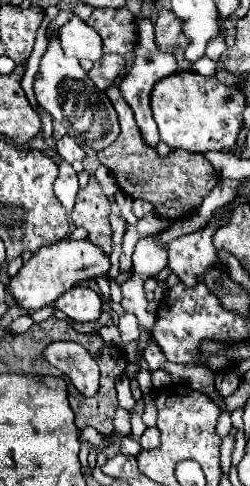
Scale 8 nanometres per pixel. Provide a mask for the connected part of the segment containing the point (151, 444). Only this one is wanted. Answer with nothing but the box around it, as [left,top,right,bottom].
[140,428,160,448]

